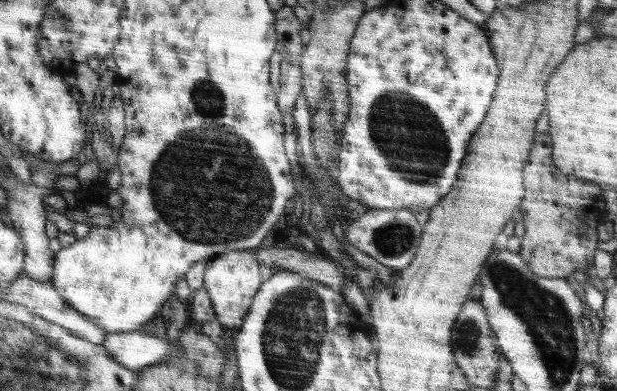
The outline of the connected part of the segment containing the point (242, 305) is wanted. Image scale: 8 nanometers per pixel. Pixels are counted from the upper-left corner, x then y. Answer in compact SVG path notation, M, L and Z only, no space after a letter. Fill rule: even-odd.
M233 250L225 254L217 255L207 261L204 274L204 288L211 299L216 319L221 326L237 328L244 323L244 316L251 310L255 302L255 292L261 284L261 272L259 272L259 259L255 250Z

